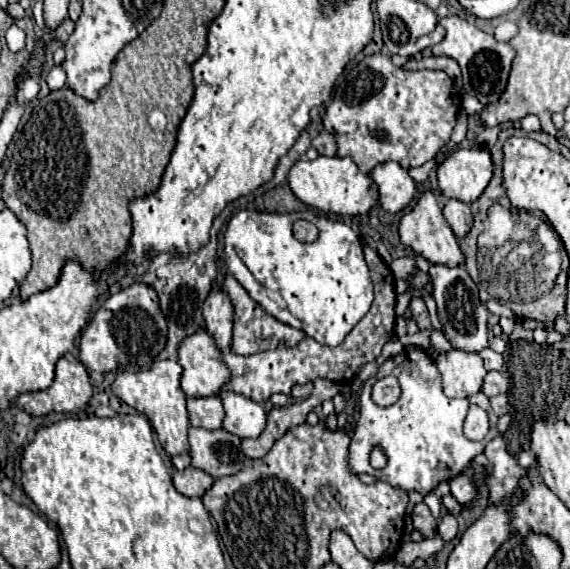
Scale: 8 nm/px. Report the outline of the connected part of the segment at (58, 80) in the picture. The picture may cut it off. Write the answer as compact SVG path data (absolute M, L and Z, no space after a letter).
M55 65L51 71L49 71L49 75L47 75L47 87L53 91L55 87L63 87L65 85L65 79L67 79L67 75L65 75L65 71L63 71L63 67L61 65Z

